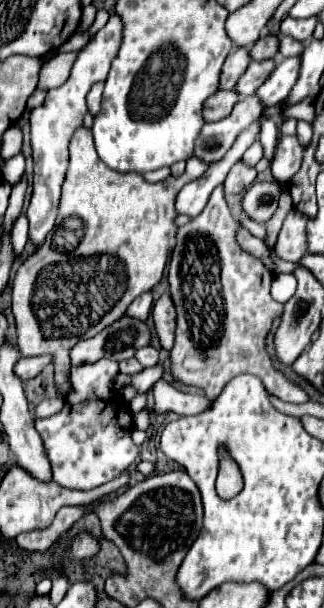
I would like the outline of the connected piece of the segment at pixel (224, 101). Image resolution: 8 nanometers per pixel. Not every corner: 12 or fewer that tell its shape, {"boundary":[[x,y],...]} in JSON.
{"boundary":[[219,90],[209,96],[205,122],[223,120],[237,104],[235,90]]}

